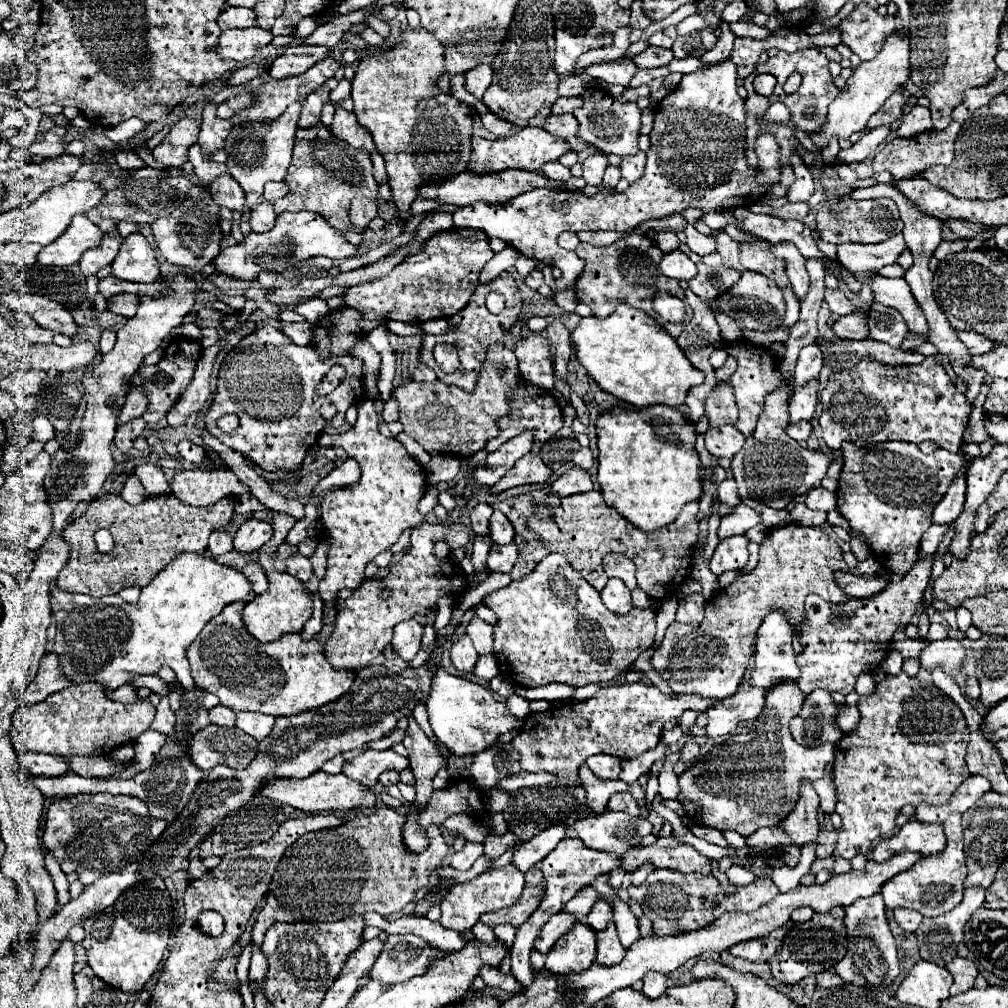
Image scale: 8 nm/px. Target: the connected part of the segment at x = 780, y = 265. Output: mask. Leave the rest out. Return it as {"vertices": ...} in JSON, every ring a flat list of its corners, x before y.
{"vertices":[[756,240,750,244,740,246,740,264,744,270,752,270,758,274,768,276,774,280,780,288,790,286,788,276,786,276,786,266,784,260,776,260,776,256,770,252,770,242,766,240]]}

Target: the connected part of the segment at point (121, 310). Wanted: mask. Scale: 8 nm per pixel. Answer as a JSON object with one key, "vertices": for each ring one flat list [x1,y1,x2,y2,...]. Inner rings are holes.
{"vertices":[[118,294,118,296,112,296,108,300,108,308,114,314,130,318,130,316,134,316,134,312,138,308,138,296,136,294]]}

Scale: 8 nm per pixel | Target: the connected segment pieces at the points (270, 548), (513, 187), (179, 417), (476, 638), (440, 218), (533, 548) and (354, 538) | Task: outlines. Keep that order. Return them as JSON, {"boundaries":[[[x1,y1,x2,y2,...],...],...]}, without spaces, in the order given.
{"boundaries":[[[275,512,272,516,272,525,274,534,272,538,260,548,260,565,268,578,268,590,264,594,258,594,254,600,250,600,246,606,244,606,244,612,242,612,242,620,244,620,244,626,246,630,256,638,256,640,262,640,262,642,274,642,274,640,280,640,284,634,290,634,290,632,300,632,304,622,312,616,312,596,304,590,304,584,286,574,286,572,278,572,272,565,271,557,277,550,277,547,284,542,287,533,296,523,295,519,291,516]],[[510,170,510,172,490,172,486,176,476,176,476,172,464,172,464,174,458,174,458,176,450,178,450,180,446,180,444,184,422,188,420,196,422,198,440,200,442,204,468,206,472,202,506,202,506,200,512,200,514,196,520,196,520,194,524,194,528,190,544,187,565,190,562,182,558,183,557,181,550,180,550,178,544,178,540,174,534,174,534,172]],[[214,344,214,346,202,350,202,356,198,360,196,374,194,374,194,380,190,382,190,388,186,388,186,394,182,394,182,400,178,404,174,404,174,408,170,408,170,412,166,414,170,426,184,424,184,420,194,410,200,410,204,406,204,402,208,400,208,396,210,396,208,378,212,374,212,364,214,364,214,358,218,352,220,352,220,344]],[[474,616,470,620,470,624,466,626,468,630,468,636,472,638,474,642,474,648,478,654,492,654,492,642,494,642,494,628,490,624,486,624,484,620,480,620,478,616]],[[430,214,422,220,422,224,418,226,418,240,416,242,426,242,430,236,434,236,436,232,444,232,444,230,450,230,454,228,452,226,452,214]],[[548,486,536,490,536,494,522,494,516,498,508,498,496,502,492,506,508,516,516,530,516,546,520,550,518,562,514,564,510,576,512,580,520,580,530,574,538,562,552,554,566,554,570,564,592,584,598,592,604,588,604,568,602,558,608,552,620,552,636,564,636,578,640,588,654,600,670,598,672,590,680,586,684,578,690,574,690,562,694,550,700,544,700,528,698,528,698,500,692,500,682,508,682,514,674,524,658,530,658,532,638,532,634,524,630,524,624,516,620,516,614,508,606,506,602,492,590,490,584,494,574,494,566,498,558,498,550,492]],[[372,400,358,404,358,420,344,434,322,434,320,442,342,446,350,458,362,468,362,478,356,484,328,492,322,498,320,524,322,532,330,534,332,544,328,550,328,570,318,584,318,594,324,602,332,602,342,588,356,590,366,580,366,564,376,554,388,550,406,528,424,522,416,510,418,500,426,492,426,470,408,456,406,448,396,438,386,438,378,432,378,410]]]}

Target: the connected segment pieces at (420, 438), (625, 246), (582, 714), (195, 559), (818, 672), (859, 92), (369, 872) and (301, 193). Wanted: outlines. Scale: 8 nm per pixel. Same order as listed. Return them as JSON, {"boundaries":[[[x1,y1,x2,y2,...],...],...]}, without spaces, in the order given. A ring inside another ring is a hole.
{"boundaries":[[[502,344,490,348,486,352,486,364,482,364,482,372,478,374,478,384,474,392,462,392,462,388,454,388,452,384,442,384,442,380,434,382,406,382,394,390,394,396,400,404,400,422,404,424,404,432,412,436,426,452,454,454,460,458,470,458,480,452,488,438,498,436,498,418,508,412,508,392,520,380,518,360,514,352],[496,366,506,366,506,372,498,376]],[[632,234,632,236,626,236,626,238,610,244,610,246,592,246,592,244,580,242,578,248,576,248,576,254,584,260,584,272,574,282,576,298,580,302,588,304,598,318,610,316,616,310,618,304,628,304,632,308,638,308,638,310,646,312,654,320,658,320,658,324,662,324,662,328,670,336,674,336,674,338,680,336,686,322,682,322,682,324,666,322,652,308,652,298,654,298,656,290,660,290,660,288,676,294,680,300,686,302,684,290,680,288,680,284,658,272,658,264,660,264,664,254,660,252,660,248,656,246,656,242,652,238,642,236,642,234]],[[642,682,636,684,622,684,622,686,612,686,612,688,602,688,596,692,594,698,584,700,584,702,568,702,558,708,550,708,546,712,538,714,528,714,522,732,514,738,514,748,522,754,520,766,522,770,528,772,550,772,560,778,562,784,574,784,578,780,578,766,586,762,586,758,594,754,610,754,618,758,636,758,648,750,652,750,660,742,662,726,670,718,680,718,682,712,686,710,696,710,704,712,706,708,712,708,714,704,720,704,720,698,702,698,694,694,664,694,656,686,646,686]],[[182,554,172,564,168,564,146,588,136,604,122,602,120,596,104,596,92,598,86,594,68,594,60,590,56,584,50,592,54,592,52,600,52,614,56,618,56,638,54,638,54,652,66,672,66,680,72,684,84,682,100,682,108,690,116,690,120,686,132,686,136,676,144,674,158,674,162,666,174,668,178,682,188,692,195,690,194,678,190,672,190,664,186,658,186,648,196,640,202,632,206,622,218,616,224,606,236,600,244,600,252,590,250,582,240,570,216,564,208,554]],[[932,556,918,560,898,584,890,582,886,590,872,598,852,598,844,604,832,604,820,596,808,596,806,622,798,634,800,642,804,644,804,652,796,656,796,662,802,670,798,688,804,694,814,692,816,688,848,694,854,690,856,678,860,674,874,672,874,668,878,668,890,652,896,630,904,630,916,614,916,606,922,600,932,574,932,564]],[[902,30,892,32,878,56,870,62,860,62,860,66,854,68,852,76,846,80,846,88,838,94,838,98,830,104,828,108,828,120,822,126,822,134,810,134,810,138,820,146,826,148,830,138,850,138,850,134,860,132,866,128,866,122,872,114,876,114,882,104,888,100,888,96,904,86,904,82,910,76,910,44,908,44,908,34]],[[380,808,370,816,360,816,344,824,342,828,322,830,302,836,292,844,268,888,266,906,260,910,252,930,252,962,250,980,262,982,266,976,266,956,260,952,266,930,276,922,336,922,352,914,378,912,384,918,402,912,410,904,418,890,428,886,430,876,442,866,448,856,448,844,444,842,440,827,432,825,427,829,430,848,422,854,412,854,402,842,404,816,392,808],[340,834,340,838,338,838],[304,876,308,880,304,880],[268,916,268,918,266,918]],[[322,122,308,130,298,128,292,164,284,178,290,186,290,192,284,198,272,202,274,212,282,214,282,212,312,210,324,216,334,228,342,232,360,232,350,224,350,202,358,194,374,196,378,192,376,180,370,172,366,172,366,168,372,168,370,154,338,140]]]}

